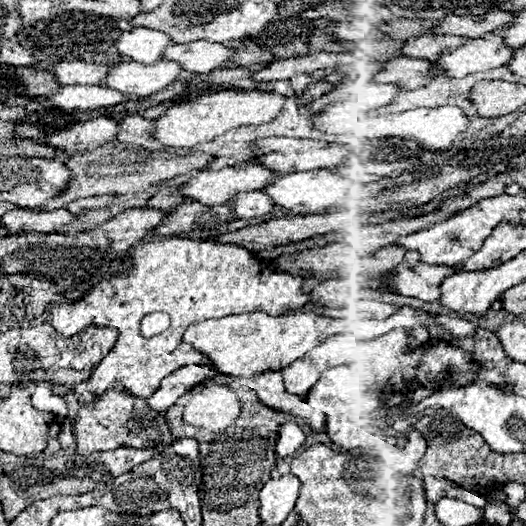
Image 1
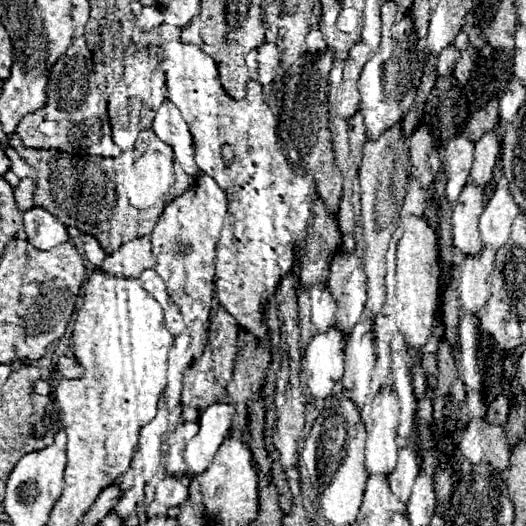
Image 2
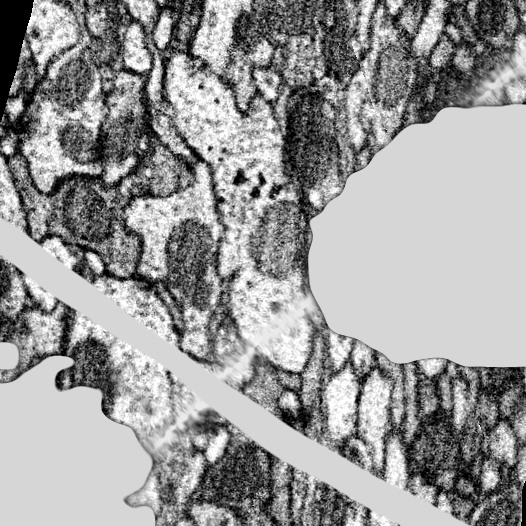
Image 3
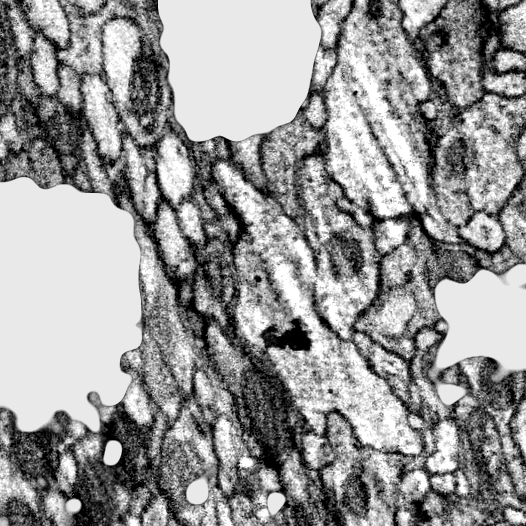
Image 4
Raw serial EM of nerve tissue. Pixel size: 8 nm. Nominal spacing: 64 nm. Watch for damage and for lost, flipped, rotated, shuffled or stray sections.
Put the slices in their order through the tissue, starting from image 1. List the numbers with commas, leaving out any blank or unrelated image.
1, 2, 4, 3

